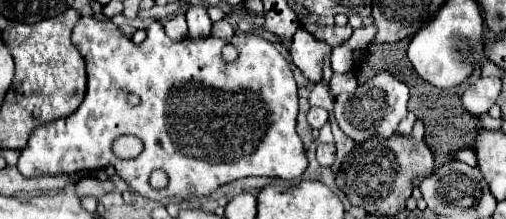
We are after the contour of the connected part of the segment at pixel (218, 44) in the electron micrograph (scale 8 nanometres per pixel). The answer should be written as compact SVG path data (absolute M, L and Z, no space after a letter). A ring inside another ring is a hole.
M82 16L74 26L72 42L86 60L86 98L74 114L42 124L30 134L30 140L18 158L18 170L22 176L34 178L44 174L76 174L112 166L134 192L150 200L164 200L168 196L208 196L218 186L246 176L292 180L304 174L308 160L302 140L296 134L296 82L286 58L258 34L234 36L230 40L230 44L240 54L234 62L226 62L222 58L222 48L228 44L226 40L216 36L202 40L172 40L166 36L160 22L152 22L146 28L146 40L142 44L134 44L110 20L94 20L90 16ZM128 92L140 96L140 106L130 106L126 102ZM122 134L134 134L144 142L144 150L138 158L122 160L114 156L112 142ZM154 170L164 170L168 174L166 188L156 190L150 186L148 180Z

